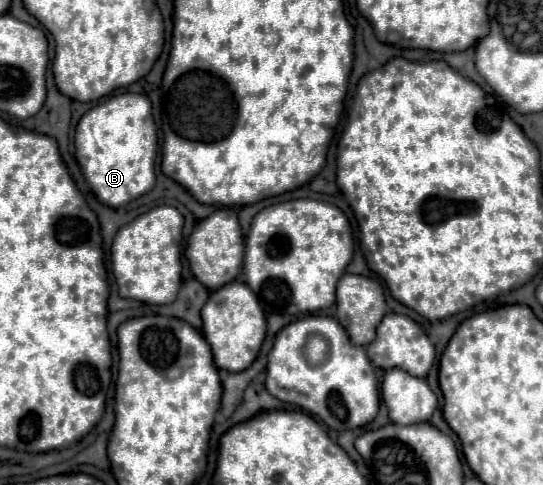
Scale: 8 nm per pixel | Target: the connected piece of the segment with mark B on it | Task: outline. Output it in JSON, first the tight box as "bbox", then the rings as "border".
{"bbox":[74,93,158,209],"border":[[[120,93],[92,107],[82,115],[76,127],[74,145],[84,179],[88,181],[100,203],[116,209],[154,187],[154,157],[158,137],[150,99],[146,95]]]}

